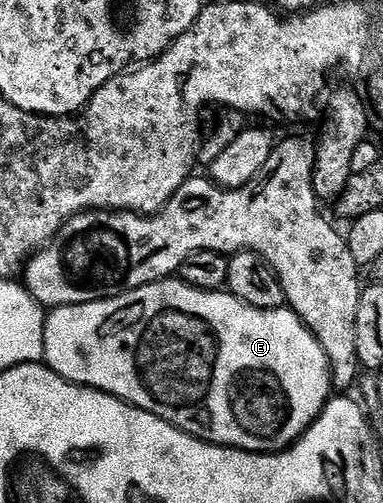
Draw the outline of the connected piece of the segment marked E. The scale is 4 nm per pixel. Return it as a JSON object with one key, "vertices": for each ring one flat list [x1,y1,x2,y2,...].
{"vertices":[[167,279,139,289,129,289,127,293,110,297,106,301,50,309,46,313,44,327,44,361,64,379,74,381,77,385,87,385,89,389,99,389,102,393,111,393,121,401,148,411,168,424,191,433,193,437,199,437,201,441,207,441,210,445,225,445,228,449,243,449,249,453,280,453,290,448,306,434,306,430,313,425,332,397,330,361,324,355,324,347,315,339,312,330,290,308,257,309,236,299,228,291,197,289,181,279]]}

